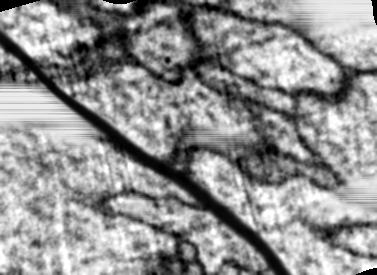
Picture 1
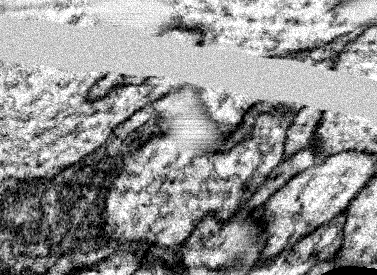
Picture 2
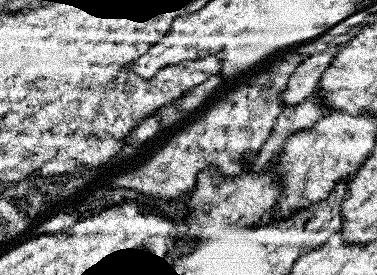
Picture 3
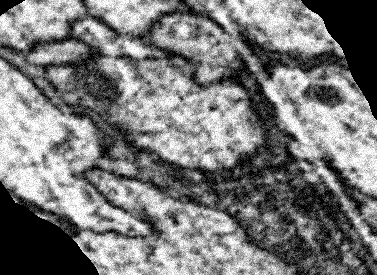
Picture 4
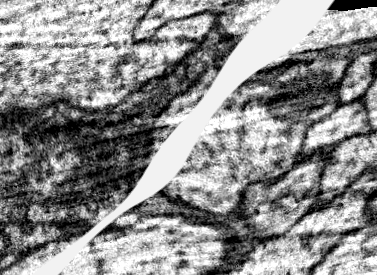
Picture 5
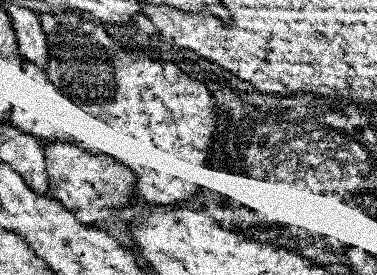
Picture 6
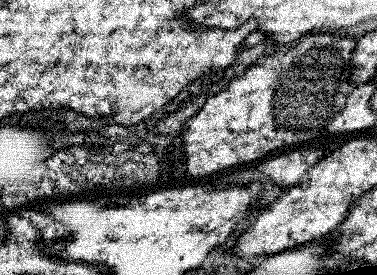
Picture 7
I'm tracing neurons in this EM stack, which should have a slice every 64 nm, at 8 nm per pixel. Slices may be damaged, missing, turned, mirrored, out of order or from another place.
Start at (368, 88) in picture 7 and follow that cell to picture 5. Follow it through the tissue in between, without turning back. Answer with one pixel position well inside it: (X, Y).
(350, 120)

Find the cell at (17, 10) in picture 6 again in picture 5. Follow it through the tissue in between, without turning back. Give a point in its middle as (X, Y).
(359, 73)

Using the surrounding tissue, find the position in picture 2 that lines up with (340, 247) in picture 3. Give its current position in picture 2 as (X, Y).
(344, 260)

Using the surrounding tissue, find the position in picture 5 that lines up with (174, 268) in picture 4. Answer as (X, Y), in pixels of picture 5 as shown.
(85, 48)

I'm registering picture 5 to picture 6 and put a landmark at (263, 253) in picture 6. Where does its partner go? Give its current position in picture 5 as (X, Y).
(108, 238)

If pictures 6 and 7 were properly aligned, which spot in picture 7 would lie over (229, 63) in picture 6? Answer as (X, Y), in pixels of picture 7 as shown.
(158, 103)

